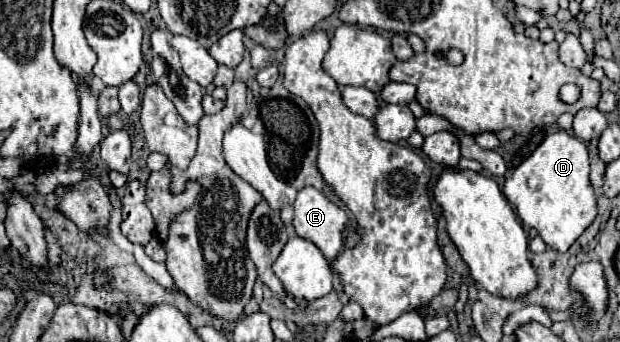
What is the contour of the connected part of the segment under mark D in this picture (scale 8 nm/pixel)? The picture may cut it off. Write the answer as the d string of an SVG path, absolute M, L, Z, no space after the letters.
M560 129L550 133L538 149L516 167L512 177L506 179L502 193L526 227L534 227L548 247L564 253L596 217L596 197L588 175L590 161L586 145Z

